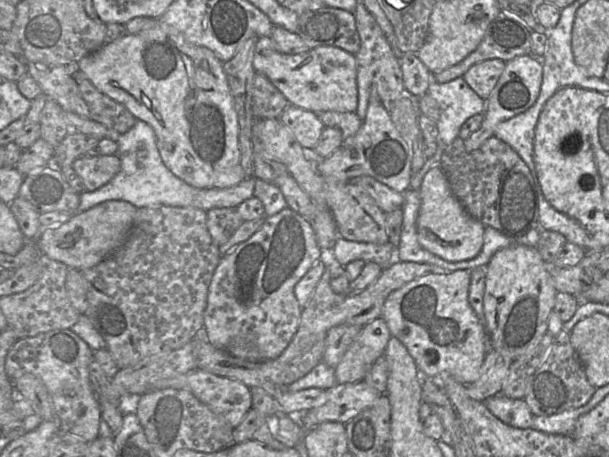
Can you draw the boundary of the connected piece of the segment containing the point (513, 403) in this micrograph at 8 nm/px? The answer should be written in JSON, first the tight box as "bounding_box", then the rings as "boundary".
{"bounding_box":[483,394,534,429],"boundary":[[[498,394],[483,403],[503,423],[519,429],[531,428],[534,415],[523,399],[511,399]]]}

